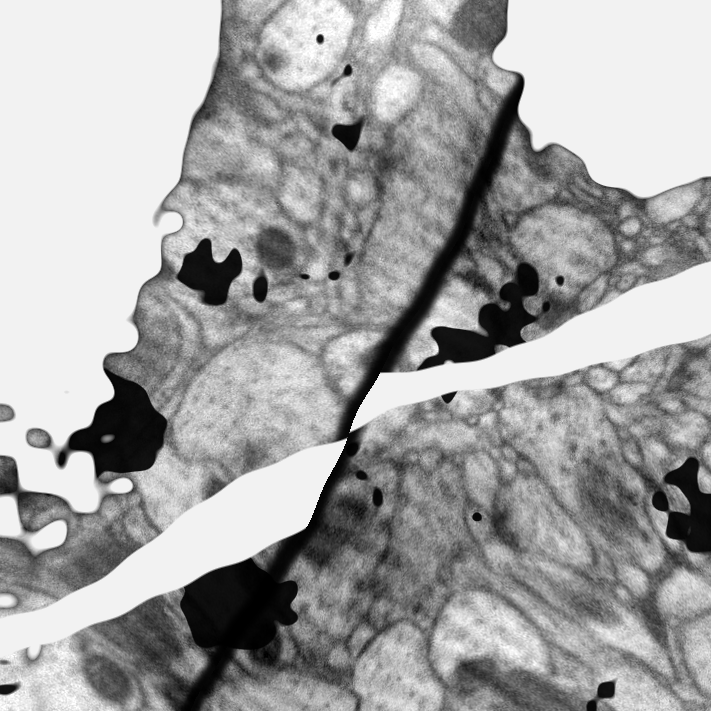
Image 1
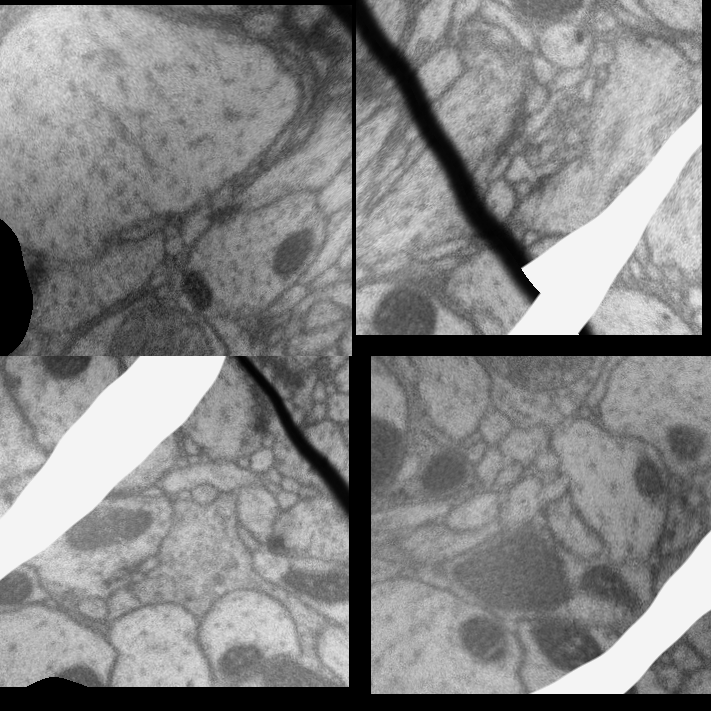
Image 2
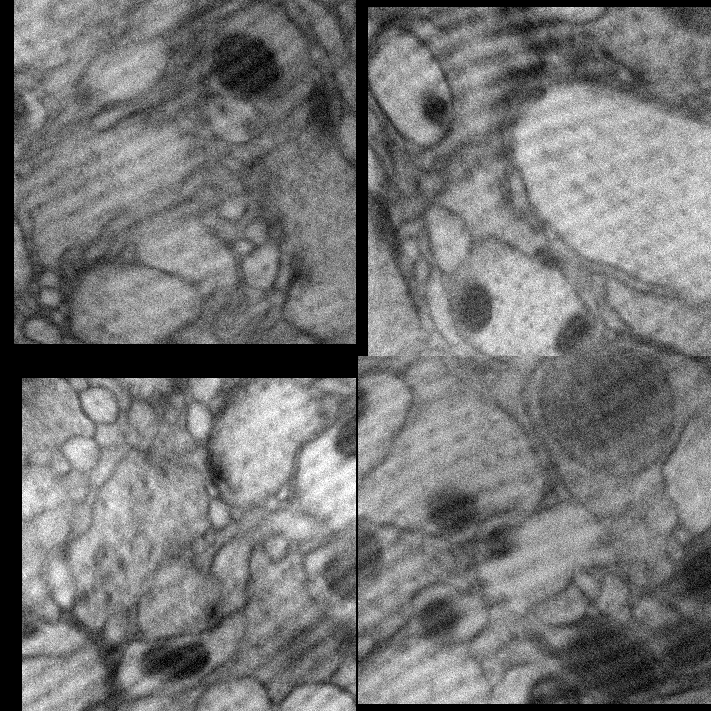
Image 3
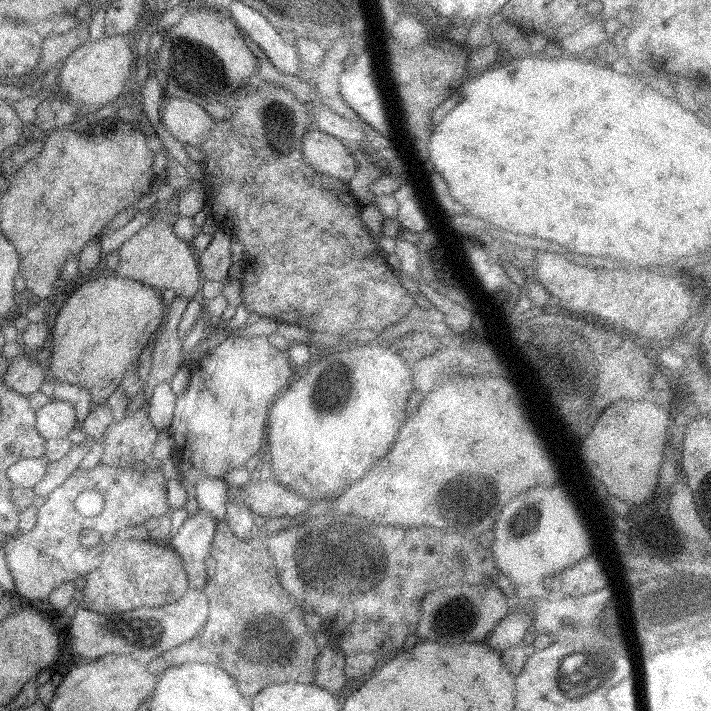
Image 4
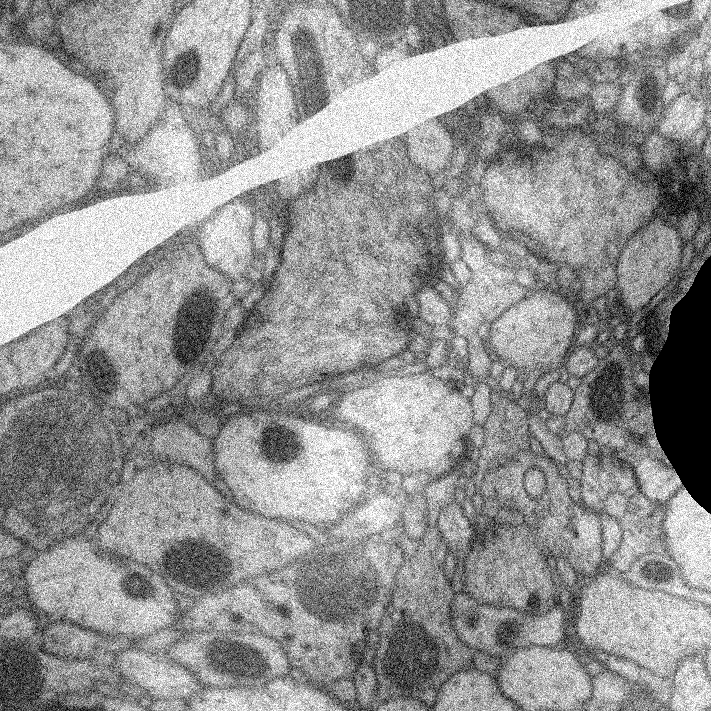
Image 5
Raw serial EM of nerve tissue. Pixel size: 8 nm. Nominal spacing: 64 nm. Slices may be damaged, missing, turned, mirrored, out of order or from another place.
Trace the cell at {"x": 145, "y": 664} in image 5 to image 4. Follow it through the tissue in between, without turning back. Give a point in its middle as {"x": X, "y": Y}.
{"x": 509, "y": 631}

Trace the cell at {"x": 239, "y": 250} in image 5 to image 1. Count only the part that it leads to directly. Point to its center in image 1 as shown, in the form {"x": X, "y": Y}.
{"x": 301, "y": 204}

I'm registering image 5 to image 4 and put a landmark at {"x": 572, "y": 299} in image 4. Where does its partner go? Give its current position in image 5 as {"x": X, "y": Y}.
{"x": 35, "y": 372}

